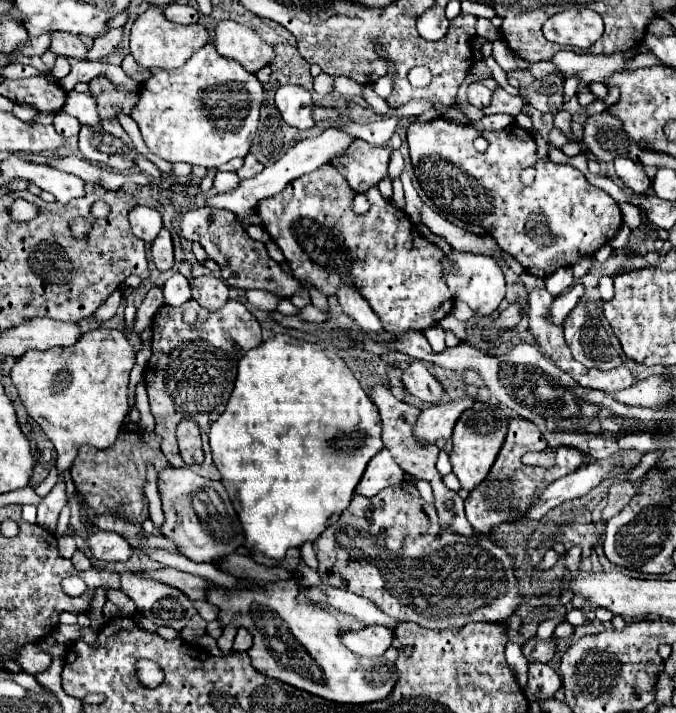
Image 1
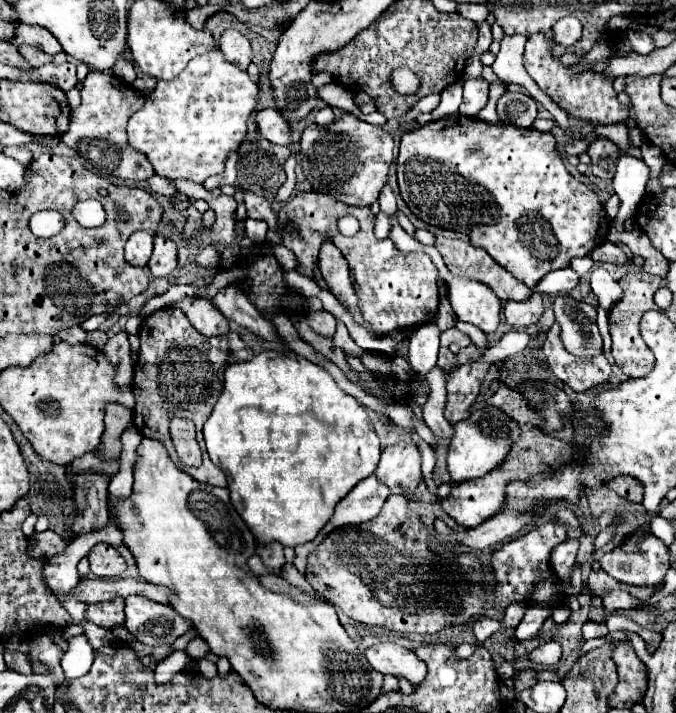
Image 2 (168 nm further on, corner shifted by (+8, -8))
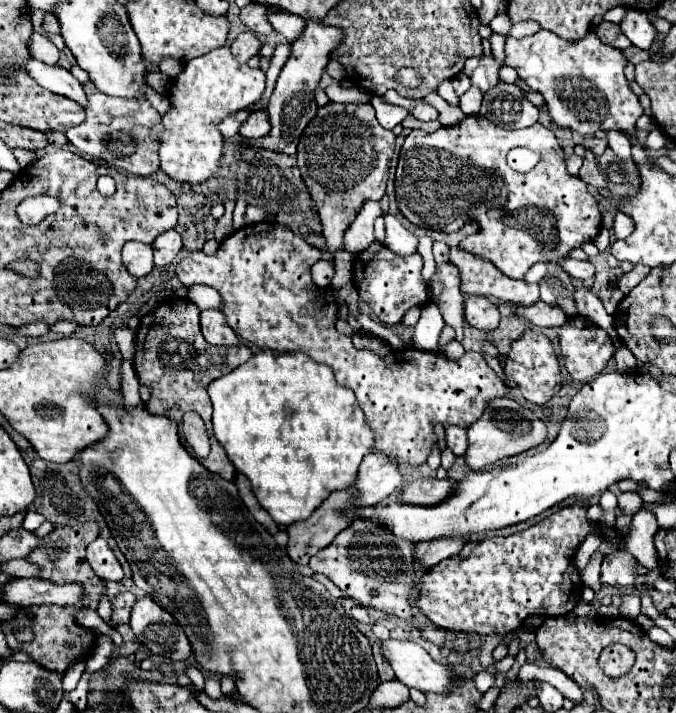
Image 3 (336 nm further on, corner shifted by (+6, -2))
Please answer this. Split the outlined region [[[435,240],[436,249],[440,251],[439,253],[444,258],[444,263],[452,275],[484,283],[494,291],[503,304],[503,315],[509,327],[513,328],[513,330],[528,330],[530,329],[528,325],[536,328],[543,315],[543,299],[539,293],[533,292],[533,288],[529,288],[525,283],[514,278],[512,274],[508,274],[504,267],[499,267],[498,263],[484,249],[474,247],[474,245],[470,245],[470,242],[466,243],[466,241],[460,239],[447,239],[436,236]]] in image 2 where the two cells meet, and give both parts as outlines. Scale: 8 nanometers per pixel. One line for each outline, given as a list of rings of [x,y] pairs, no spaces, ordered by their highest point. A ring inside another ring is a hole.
[[[436,236],[435,240],[436,249],[440,251],[439,253],[444,258],[444,263],[452,275],[455,277],[468,278],[472,281],[488,285],[488,288],[494,291],[502,304],[508,301],[523,301],[533,294],[533,288],[529,288],[525,283],[514,278],[512,274],[508,274],[508,271],[506,271],[504,267],[499,267],[498,263],[496,263],[496,261],[494,261],[484,249],[474,247],[474,245],[470,245],[470,242],[466,243],[466,241],[461,241],[460,239],[447,239],[441,236]]]
[[[539,293],[533,294],[523,301],[508,301],[502,305],[505,322],[513,330],[528,330],[528,325],[536,328],[543,312],[543,301]]]

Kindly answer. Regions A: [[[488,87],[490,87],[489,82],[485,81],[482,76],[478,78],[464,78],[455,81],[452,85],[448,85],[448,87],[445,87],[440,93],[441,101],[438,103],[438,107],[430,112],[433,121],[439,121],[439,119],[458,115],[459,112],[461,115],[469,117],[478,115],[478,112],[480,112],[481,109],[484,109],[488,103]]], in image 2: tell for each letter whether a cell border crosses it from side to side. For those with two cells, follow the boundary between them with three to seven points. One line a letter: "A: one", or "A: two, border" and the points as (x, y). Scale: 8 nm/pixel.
A: two, border (462, 80), (463, 96), (459, 104), (459, 111)

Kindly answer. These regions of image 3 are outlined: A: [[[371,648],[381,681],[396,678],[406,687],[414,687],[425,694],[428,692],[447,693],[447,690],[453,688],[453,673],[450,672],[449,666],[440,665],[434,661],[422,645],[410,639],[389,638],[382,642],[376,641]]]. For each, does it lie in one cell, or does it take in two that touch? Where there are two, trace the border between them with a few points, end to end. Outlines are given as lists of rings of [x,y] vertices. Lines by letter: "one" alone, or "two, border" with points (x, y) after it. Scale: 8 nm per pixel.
A: two, border (379, 642), (380, 652), (389, 664), (395, 677)

